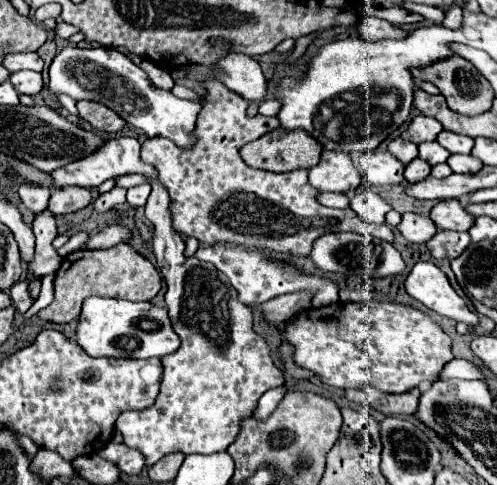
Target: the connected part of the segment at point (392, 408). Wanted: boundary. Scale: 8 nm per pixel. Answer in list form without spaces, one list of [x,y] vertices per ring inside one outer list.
[[[348,389],[346,399],[354,403],[368,405],[370,409],[376,409],[384,415],[414,415],[418,409],[418,389],[410,389],[404,395],[384,395],[380,391],[370,389]]]

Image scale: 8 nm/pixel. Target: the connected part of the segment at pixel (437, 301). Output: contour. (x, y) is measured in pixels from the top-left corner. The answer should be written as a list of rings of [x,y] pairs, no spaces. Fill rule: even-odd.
[[[416,263],[406,277],[406,293],[416,301],[424,303],[438,315],[478,325],[478,315],[468,311],[464,299],[452,289],[444,271],[434,263]]]

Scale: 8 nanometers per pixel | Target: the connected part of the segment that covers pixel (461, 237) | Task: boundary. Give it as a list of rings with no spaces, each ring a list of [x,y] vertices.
[[[438,231],[426,245],[434,259],[456,259],[468,247],[470,235],[456,231]]]

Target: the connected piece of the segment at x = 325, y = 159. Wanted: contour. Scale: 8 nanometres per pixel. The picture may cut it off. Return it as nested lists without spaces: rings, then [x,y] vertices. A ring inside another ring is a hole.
[[[324,151],[320,163],[310,169],[310,185],[316,191],[346,193],[348,189],[356,189],[360,183],[362,177],[352,155],[344,151]]]

